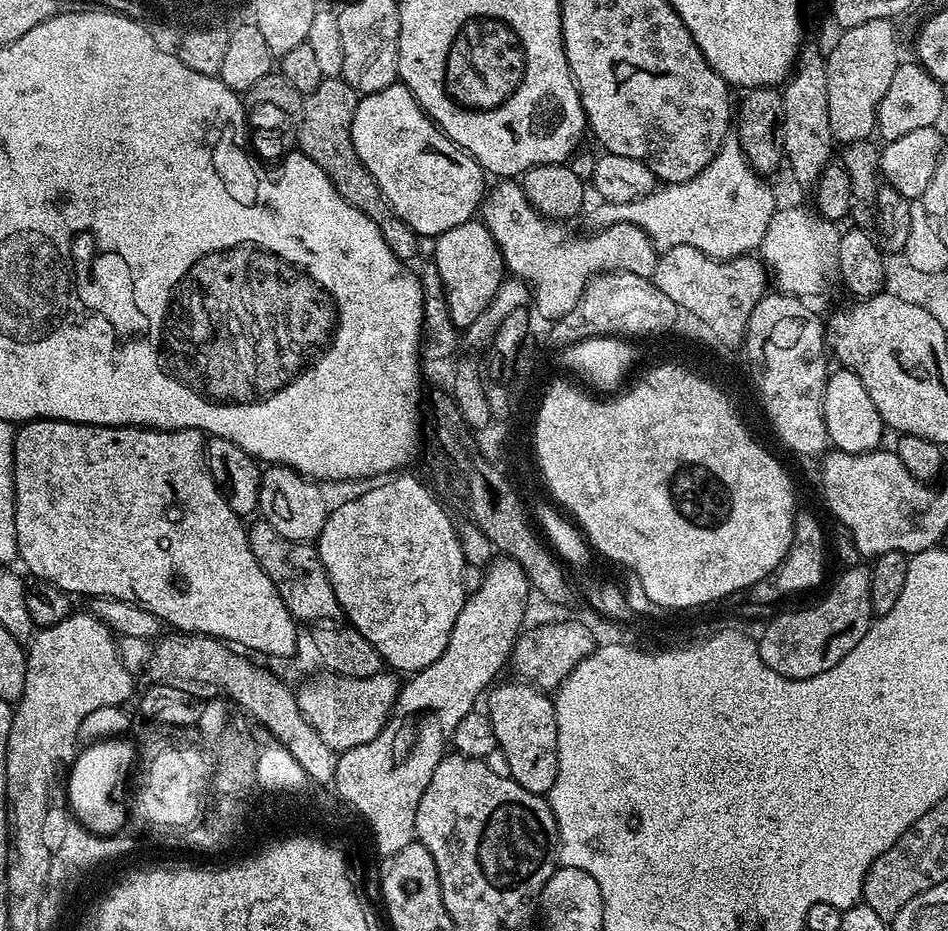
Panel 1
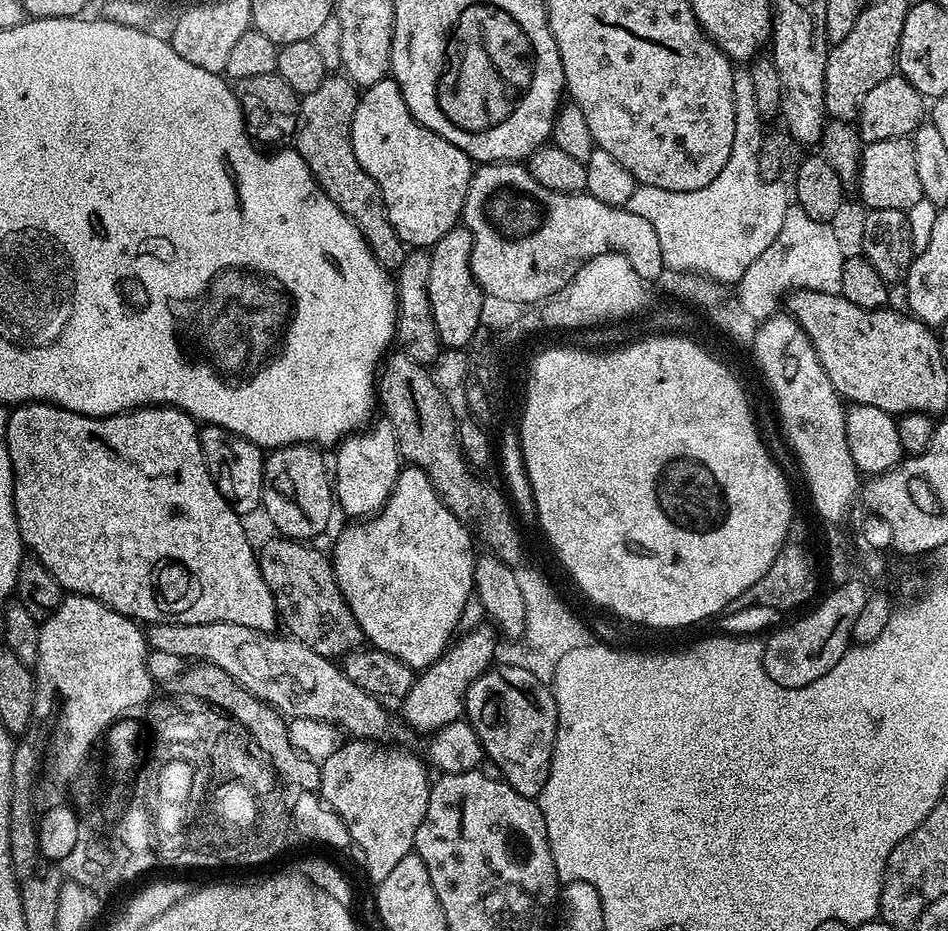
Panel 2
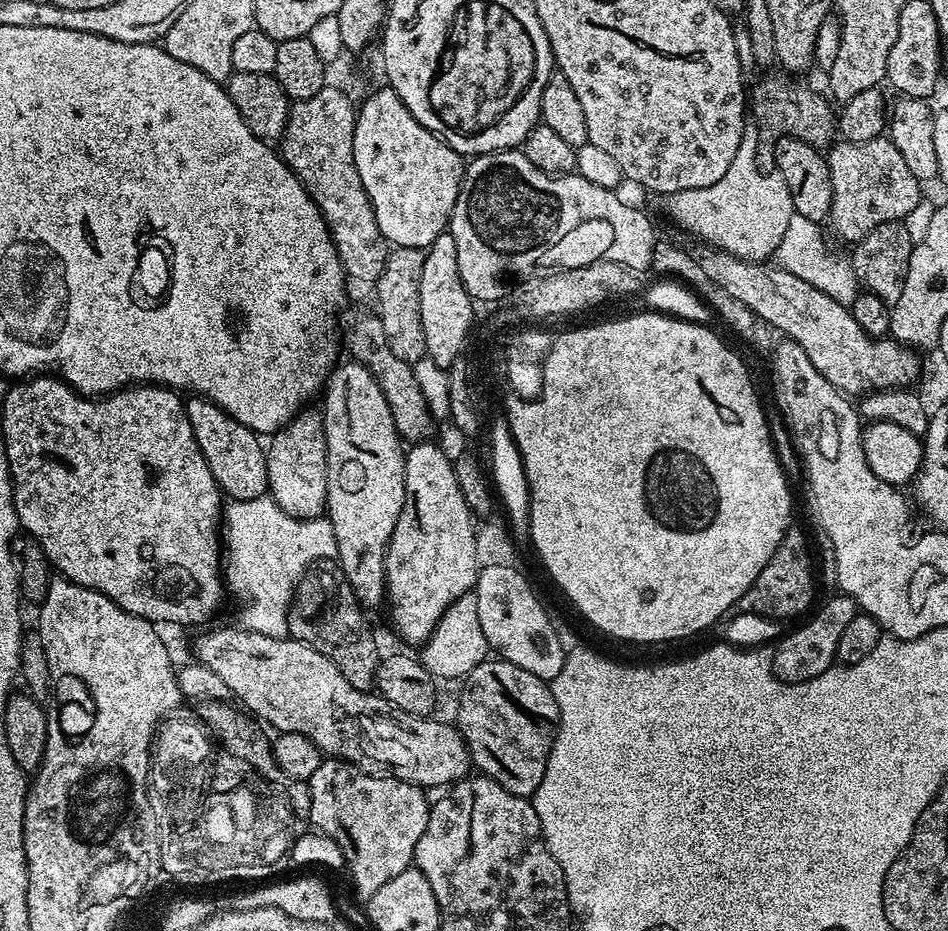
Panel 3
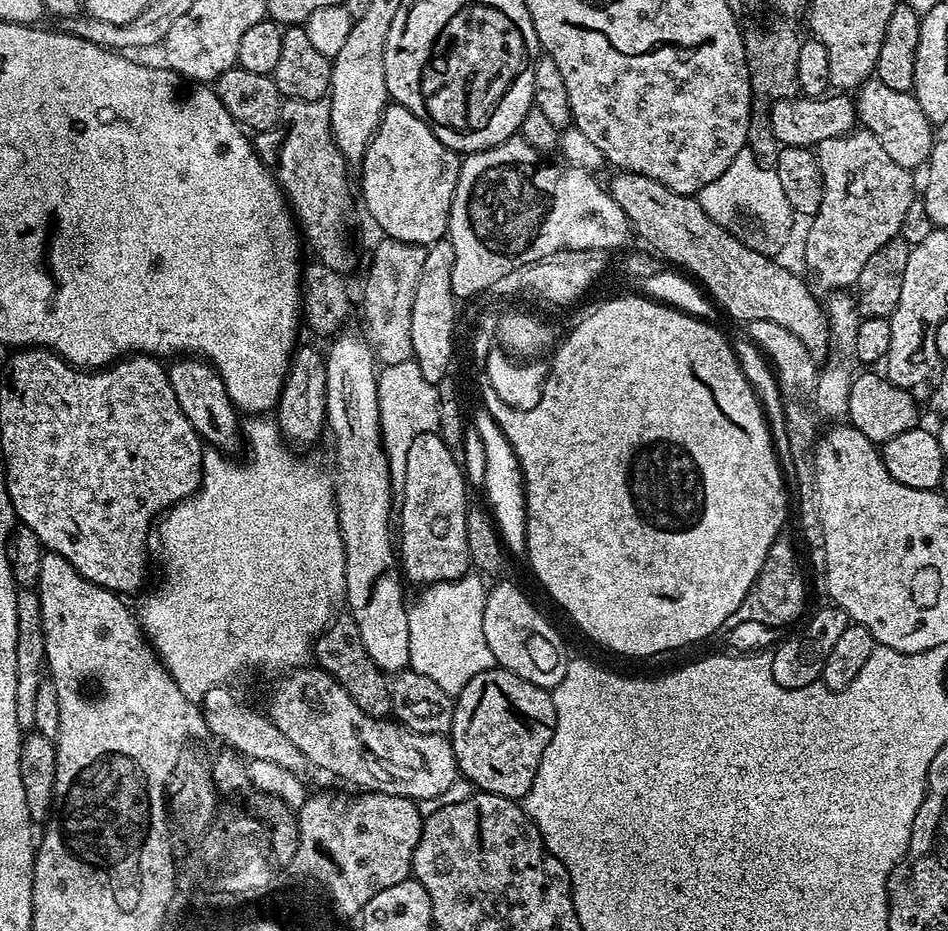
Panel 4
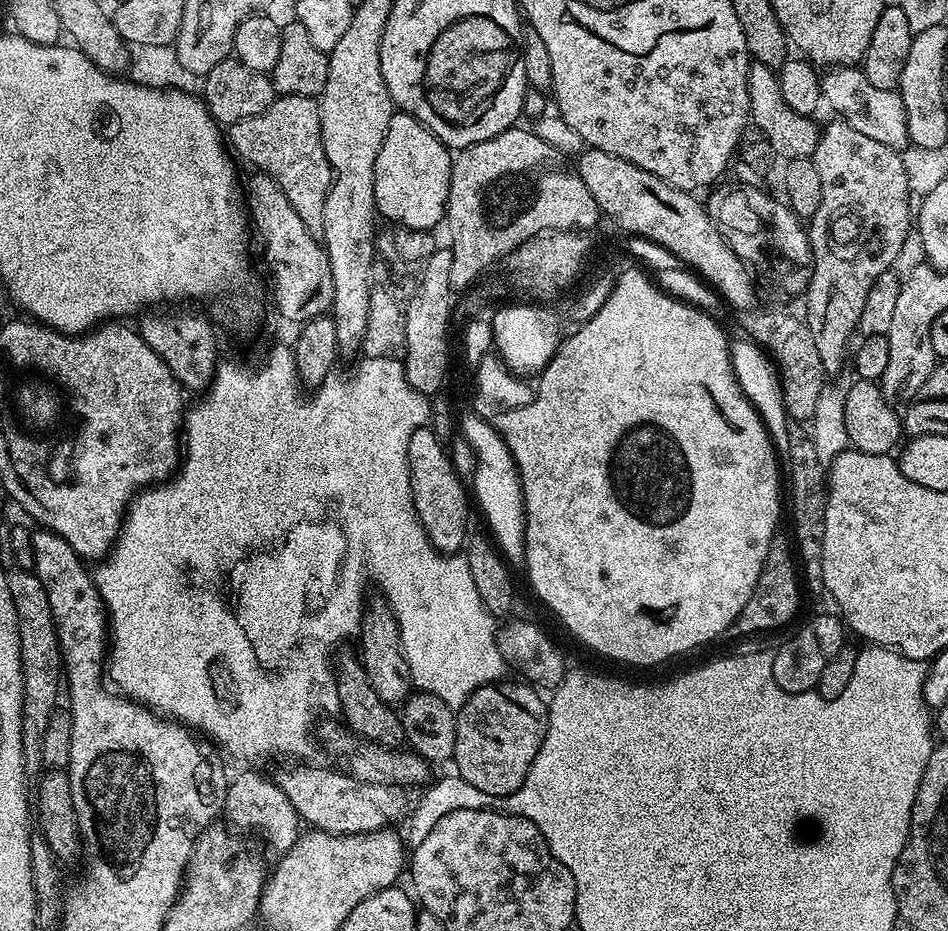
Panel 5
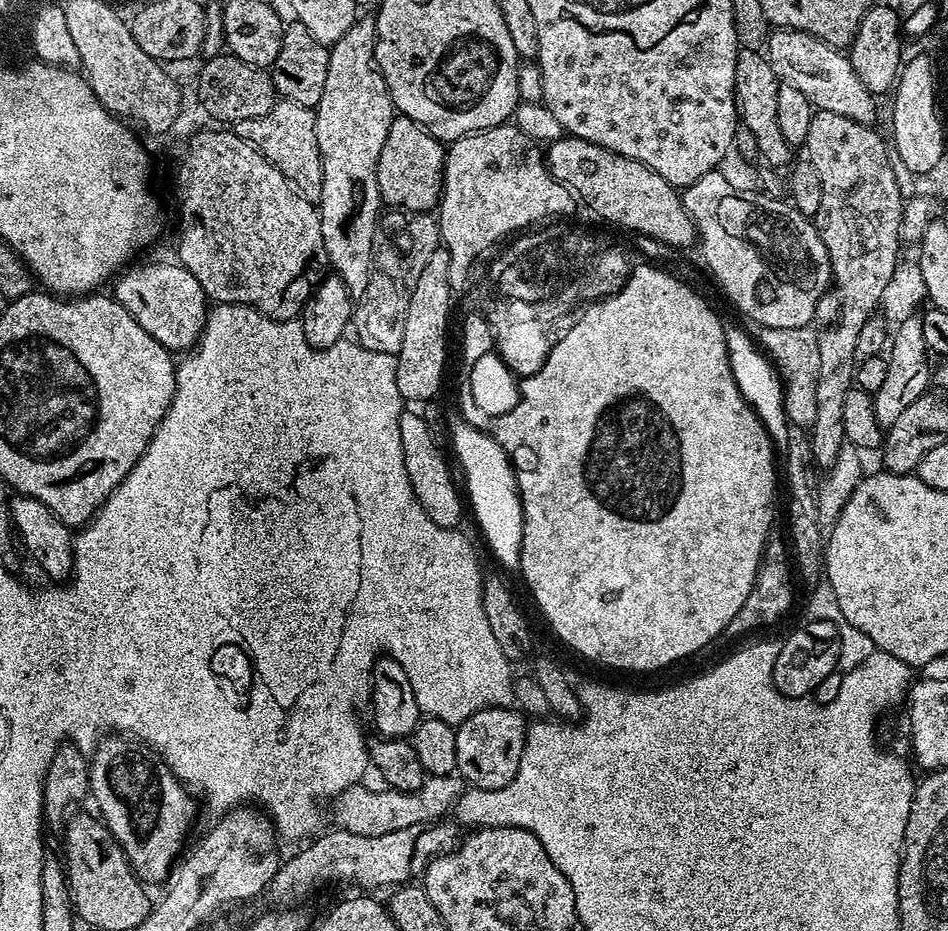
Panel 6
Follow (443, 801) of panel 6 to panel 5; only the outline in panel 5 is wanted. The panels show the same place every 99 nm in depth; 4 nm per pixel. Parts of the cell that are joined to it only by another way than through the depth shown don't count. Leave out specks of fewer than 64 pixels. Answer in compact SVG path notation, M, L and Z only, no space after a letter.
M288 768L275 775L274 780L293 803L299 819L318 832L332 832L336 836L377 832L380 828L395 825L395 820L403 821L410 811L407 787L358 781L344 770Z

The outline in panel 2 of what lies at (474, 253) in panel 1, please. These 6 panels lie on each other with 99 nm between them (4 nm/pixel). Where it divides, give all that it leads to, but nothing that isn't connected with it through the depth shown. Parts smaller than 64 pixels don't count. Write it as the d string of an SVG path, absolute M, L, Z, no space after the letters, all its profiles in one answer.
M463 226L450 229L446 234L442 234L442 238L438 238L438 242L432 245L430 251L432 257L430 258L428 293L438 338L444 348L467 349L479 330L485 297L470 266L470 254L472 253L470 230Z

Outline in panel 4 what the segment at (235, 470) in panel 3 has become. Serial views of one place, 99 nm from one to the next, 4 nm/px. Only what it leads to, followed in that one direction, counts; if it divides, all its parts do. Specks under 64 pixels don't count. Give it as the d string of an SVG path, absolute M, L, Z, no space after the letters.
M188 354L183 358L173 359L167 365L166 371L170 390L174 390L174 398L178 398L178 406L182 406L182 414L186 414L186 422L194 426L201 441L209 449L225 454L232 454L239 444L241 447L242 418L230 394L226 394L226 386L216 372L216 367L203 358Z

